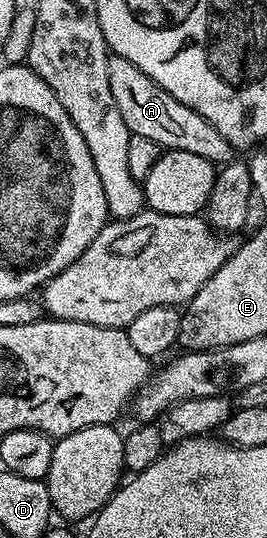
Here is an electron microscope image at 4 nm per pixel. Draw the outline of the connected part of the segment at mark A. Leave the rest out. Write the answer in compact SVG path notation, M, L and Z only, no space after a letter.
M112 54L106 64L106 80L110 80L110 92L114 96L114 104L118 104L118 112L122 112L122 120L126 120L126 128L129 134L147 136L154 140L162 148L170 150L185 150L195 152L198 156L206 156L213 164L227 164L233 161L234 151L226 136L210 124L198 112L186 108L166 88L154 84L146 72L134 68L130 60L122 56Z

